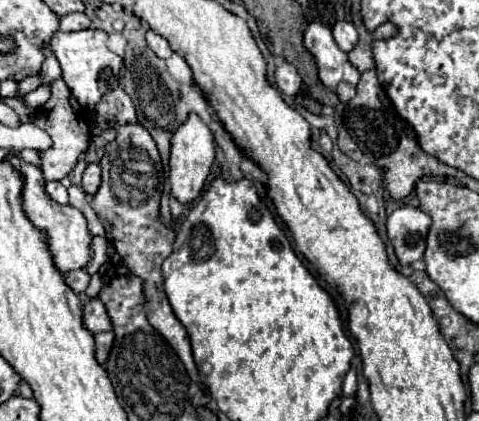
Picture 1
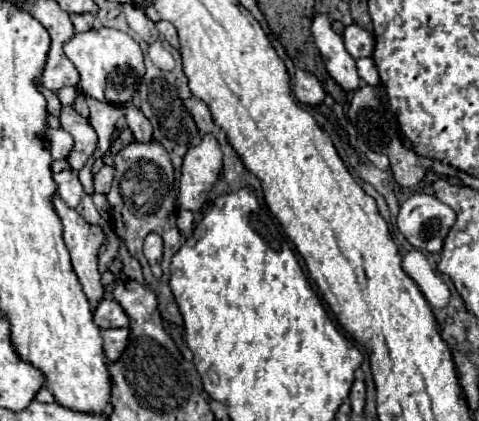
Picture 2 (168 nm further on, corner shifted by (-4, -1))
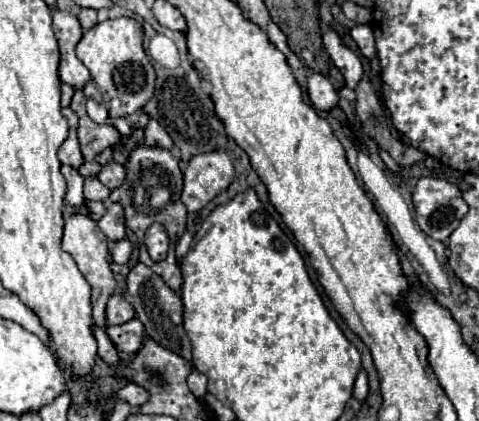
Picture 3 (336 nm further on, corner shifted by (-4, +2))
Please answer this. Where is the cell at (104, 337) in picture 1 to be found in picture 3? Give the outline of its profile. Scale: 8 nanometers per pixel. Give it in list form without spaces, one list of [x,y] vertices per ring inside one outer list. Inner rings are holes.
[[[132,319],[122,325],[110,325],[106,327],[106,335],[112,339],[114,347],[120,353],[136,353],[142,347],[144,339],[144,325],[138,319]]]

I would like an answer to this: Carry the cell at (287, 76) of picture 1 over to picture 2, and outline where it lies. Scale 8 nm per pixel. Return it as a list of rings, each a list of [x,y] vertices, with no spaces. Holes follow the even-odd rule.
[[[298,70],[296,72],[296,78],[294,78],[294,94],[296,94],[296,98],[302,104],[308,104],[308,106],[318,106],[326,98],[326,92],[324,92],[320,80],[314,74],[306,72],[306,70]]]

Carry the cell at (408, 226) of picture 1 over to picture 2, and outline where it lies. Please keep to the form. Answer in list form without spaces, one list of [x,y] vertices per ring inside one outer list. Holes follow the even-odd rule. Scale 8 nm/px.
[[[432,194],[410,196],[398,214],[398,230],[406,236],[406,240],[414,248],[422,248],[432,254],[442,248],[454,222],[456,212]]]

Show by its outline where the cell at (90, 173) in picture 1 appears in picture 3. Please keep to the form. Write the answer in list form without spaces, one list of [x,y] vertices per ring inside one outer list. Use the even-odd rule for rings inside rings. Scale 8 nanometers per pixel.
[[[110,161],[110,163],[106,163],[100,169],[98,179],[100,179],[100,183],[104,183],[112,191],[112,189],[116,189],[122,183],[122,179],[124,179],[124,167],[118,165],[118,163],[114,163],[114,161]]]

